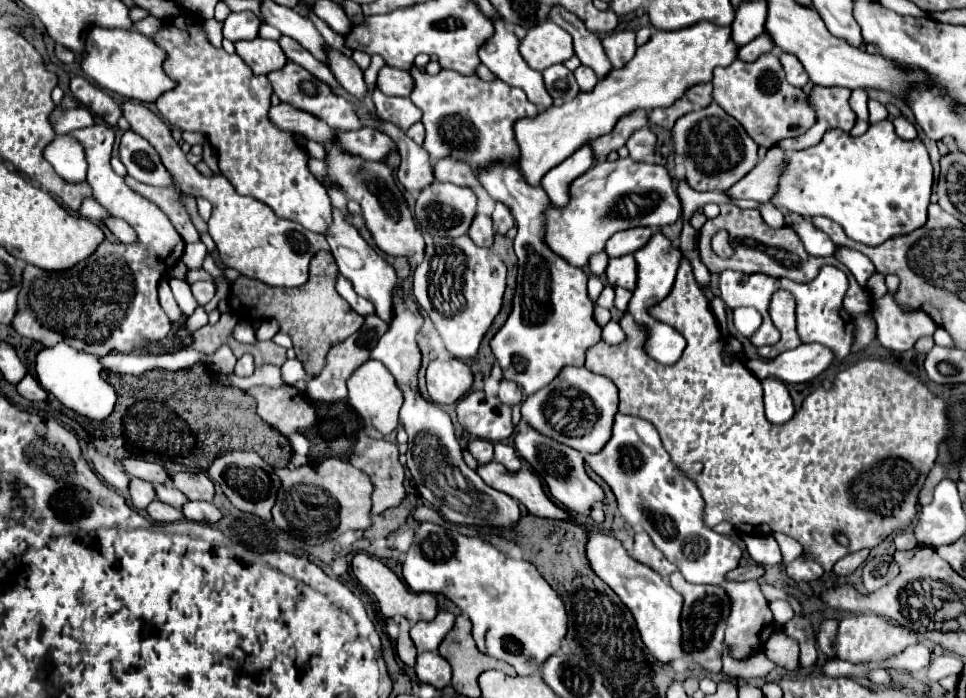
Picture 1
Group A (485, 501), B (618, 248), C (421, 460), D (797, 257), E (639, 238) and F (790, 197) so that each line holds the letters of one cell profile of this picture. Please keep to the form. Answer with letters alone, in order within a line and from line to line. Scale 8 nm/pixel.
A C
B E
D
F

